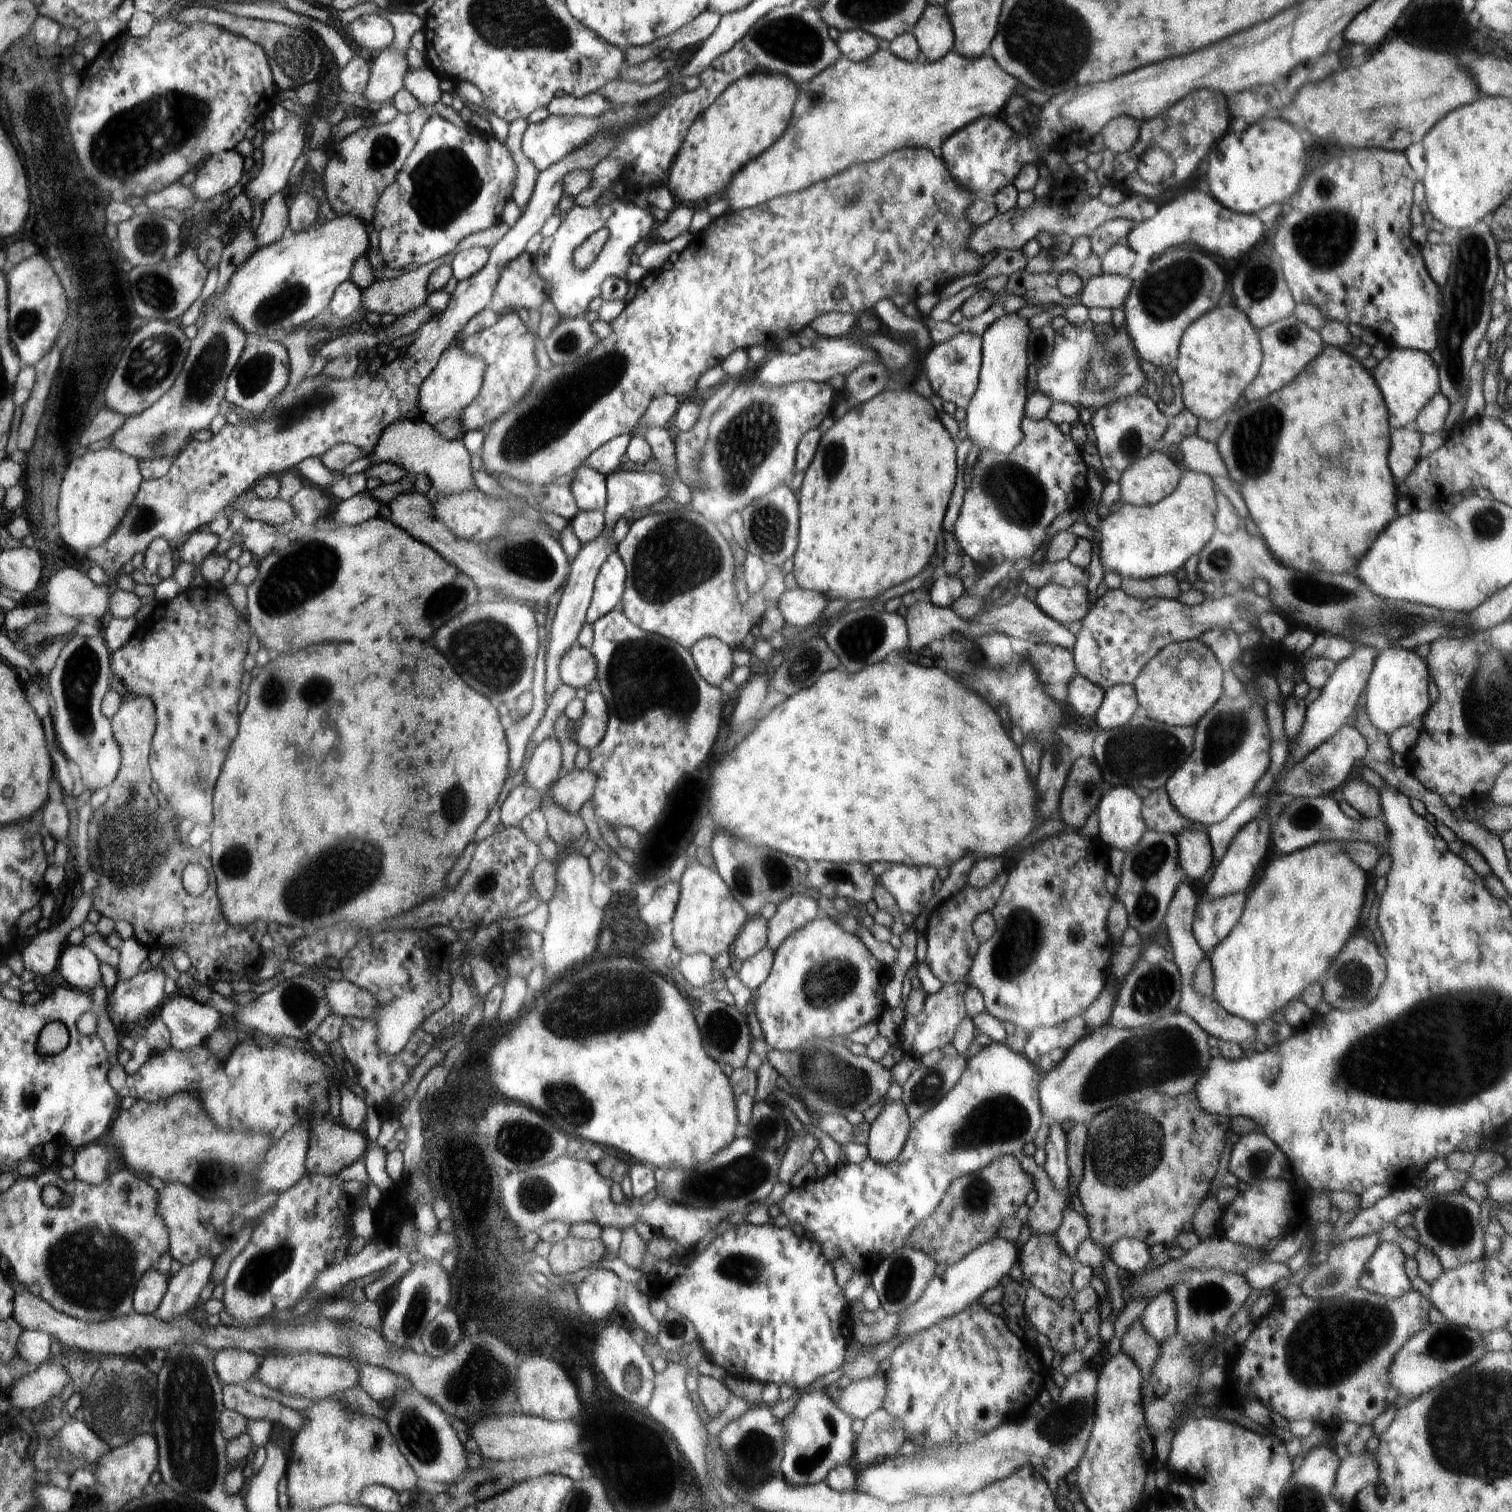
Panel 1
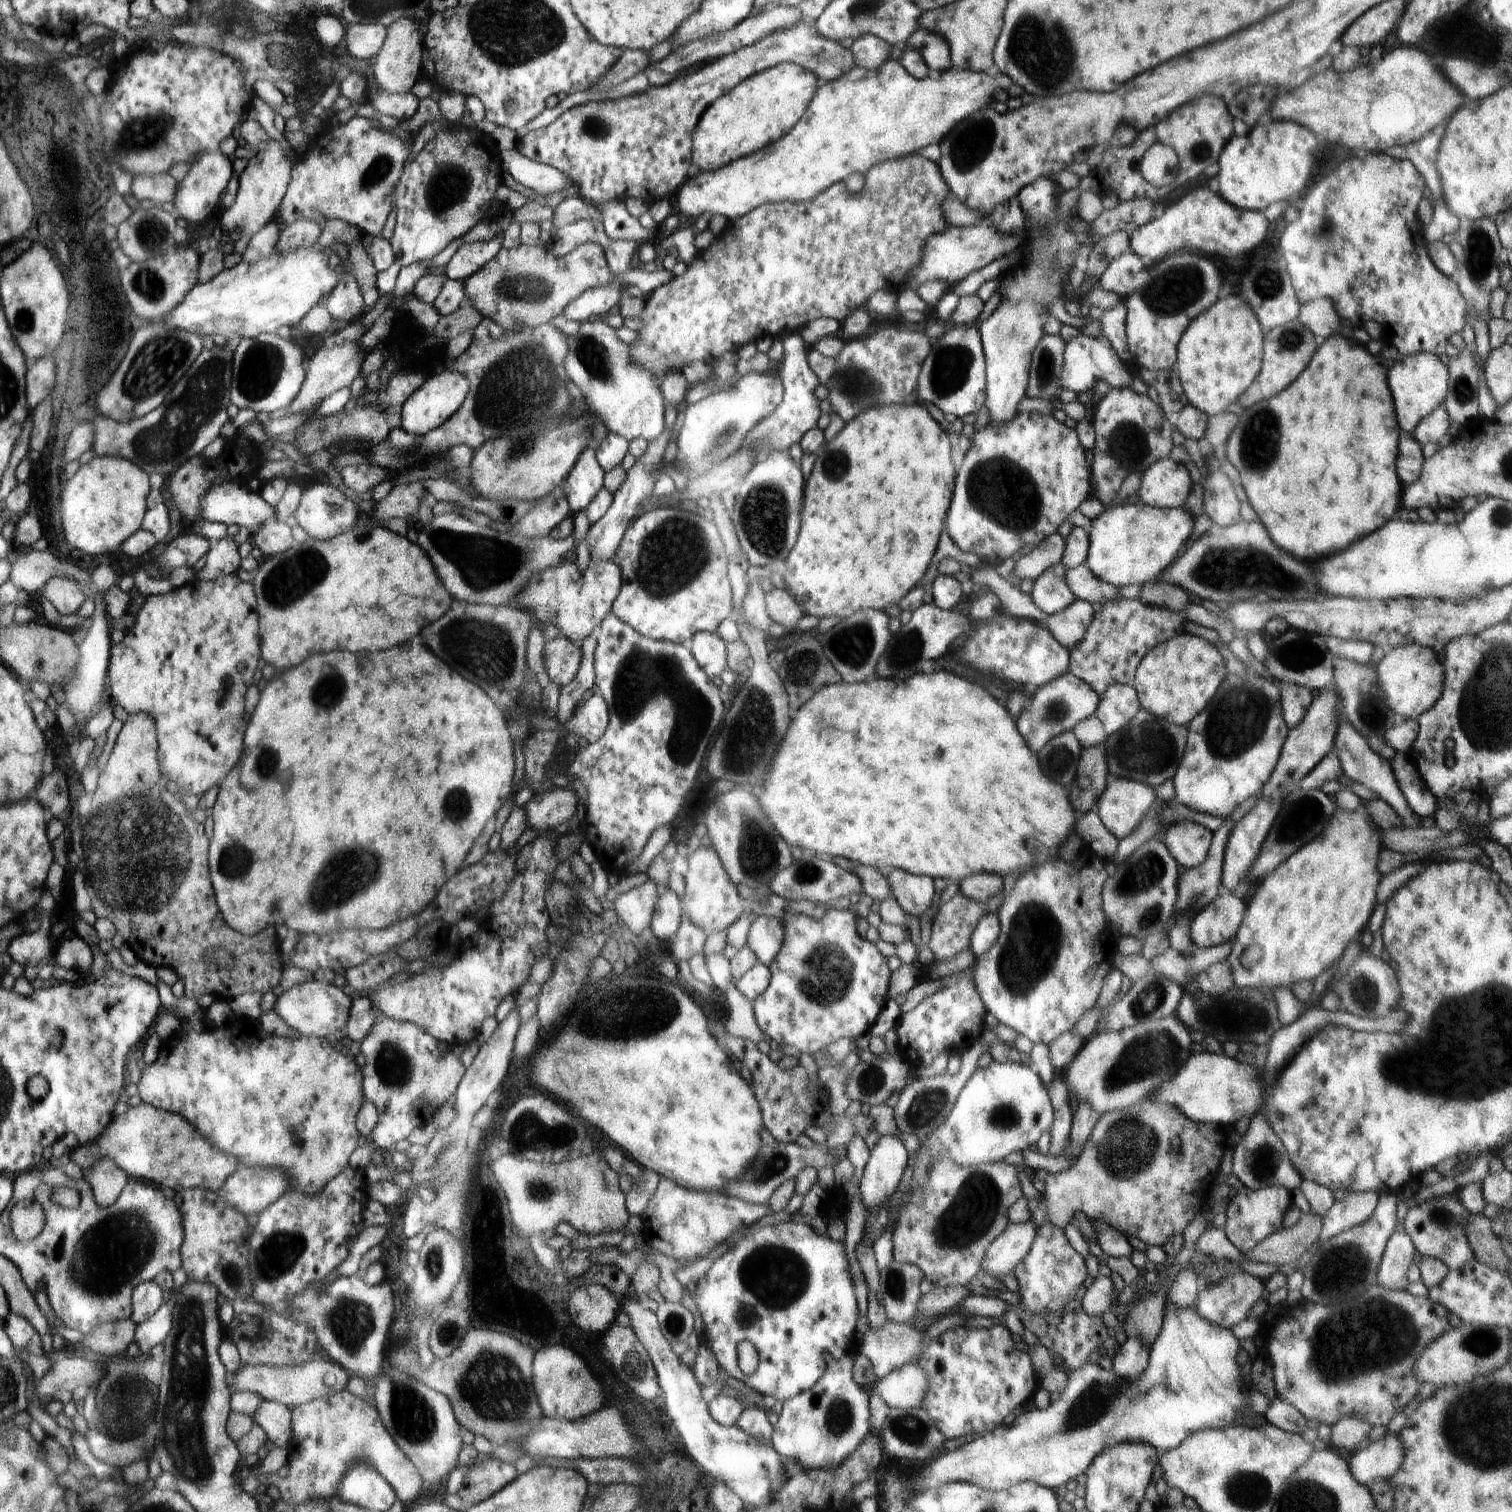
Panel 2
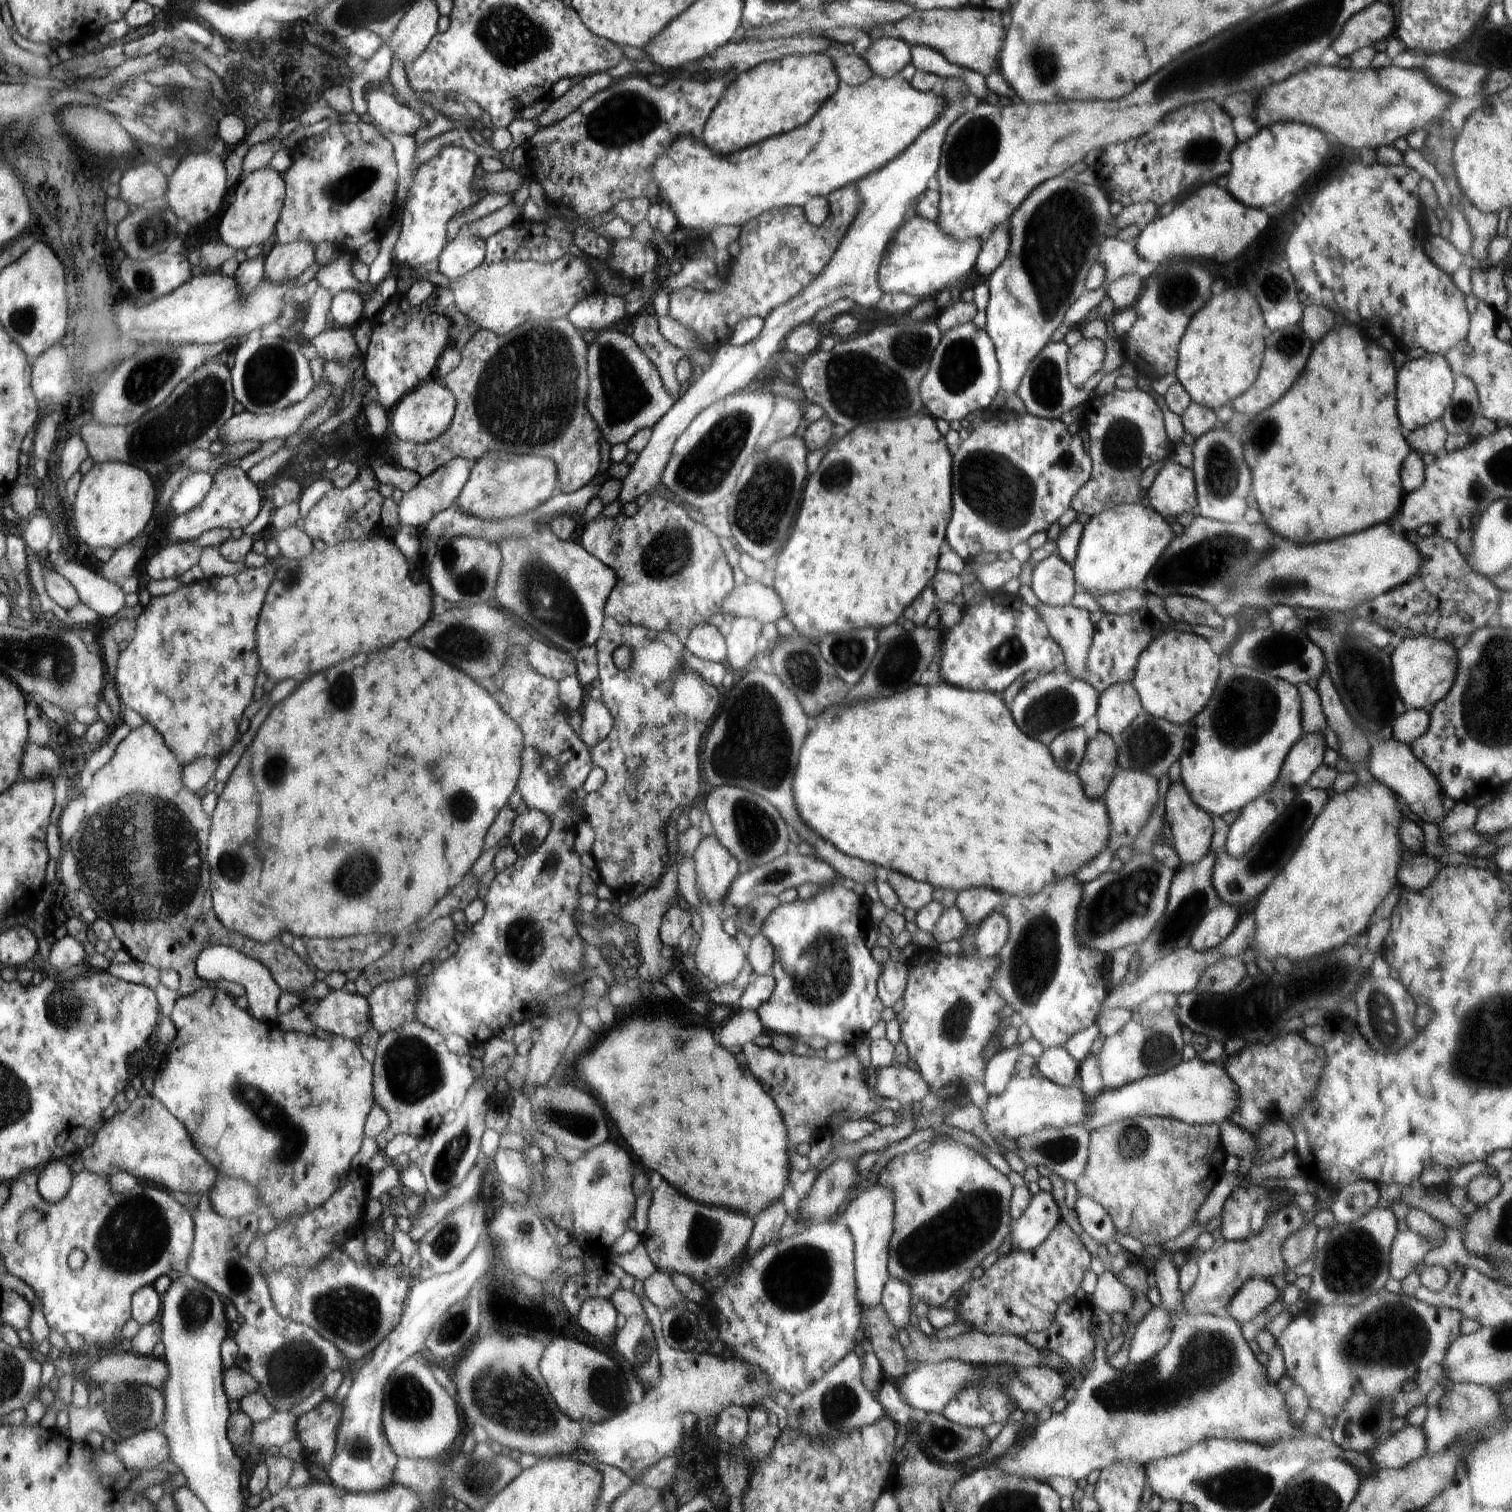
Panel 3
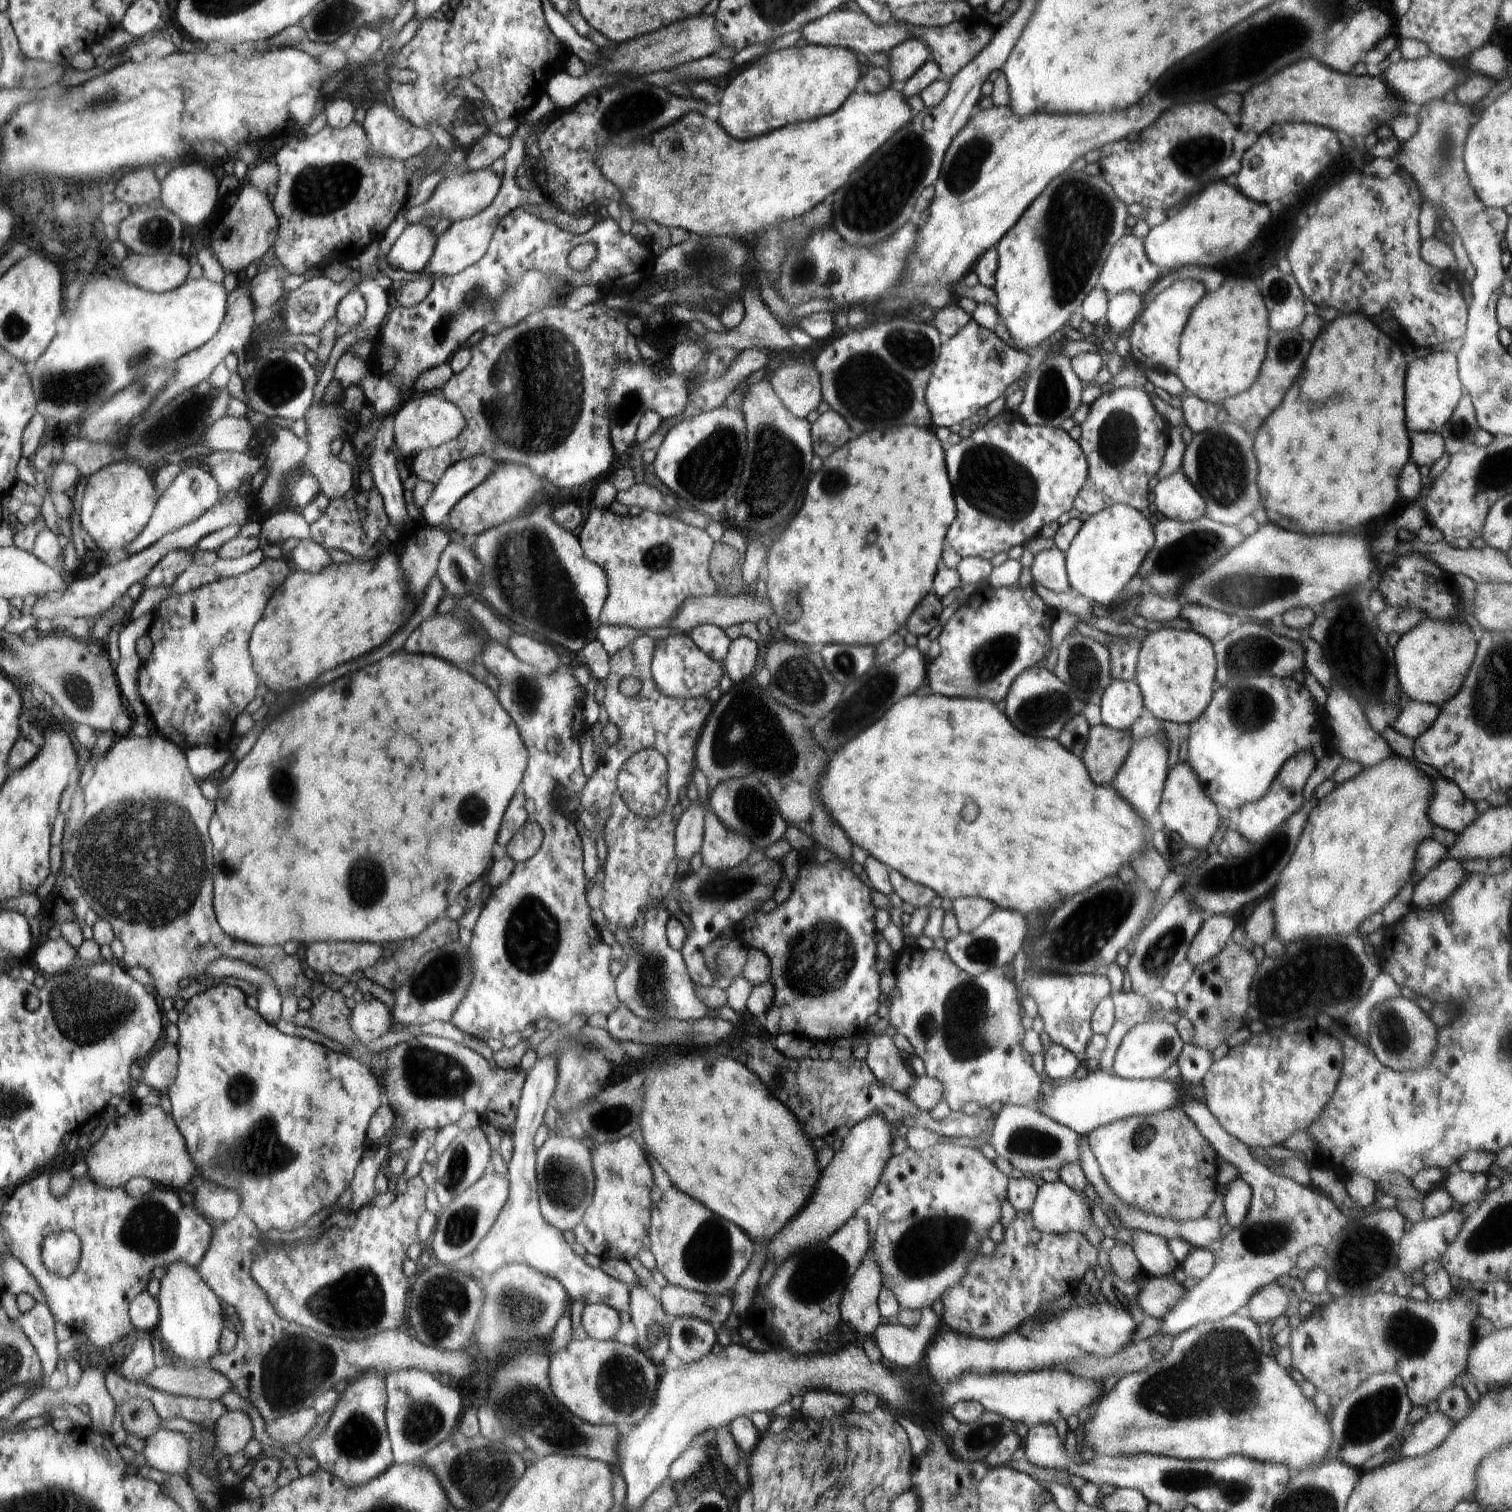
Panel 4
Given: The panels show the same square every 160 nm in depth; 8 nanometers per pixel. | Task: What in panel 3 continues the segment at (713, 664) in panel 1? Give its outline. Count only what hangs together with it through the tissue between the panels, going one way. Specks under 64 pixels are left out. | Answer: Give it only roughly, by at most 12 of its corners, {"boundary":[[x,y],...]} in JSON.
{"boundary":[[698,624],[686,640],[700,660],[722,663],[724,636],[712,624]]}

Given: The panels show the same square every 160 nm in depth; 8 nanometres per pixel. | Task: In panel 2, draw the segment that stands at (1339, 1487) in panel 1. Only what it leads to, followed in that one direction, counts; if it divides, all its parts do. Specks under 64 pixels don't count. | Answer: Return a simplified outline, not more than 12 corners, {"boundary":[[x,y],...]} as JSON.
{"boundary":[[1388,1432],[1352,1452],[1350,1474],[1368,1488],[1402,1466],[1404,1450]]}

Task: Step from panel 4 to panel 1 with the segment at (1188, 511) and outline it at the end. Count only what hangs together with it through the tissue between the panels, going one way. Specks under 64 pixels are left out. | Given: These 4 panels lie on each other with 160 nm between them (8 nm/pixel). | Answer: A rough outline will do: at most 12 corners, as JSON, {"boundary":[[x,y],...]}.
{"boundary":[[1152,451],[1121,474],[1121,500],[1155,505],[1182,475]]}

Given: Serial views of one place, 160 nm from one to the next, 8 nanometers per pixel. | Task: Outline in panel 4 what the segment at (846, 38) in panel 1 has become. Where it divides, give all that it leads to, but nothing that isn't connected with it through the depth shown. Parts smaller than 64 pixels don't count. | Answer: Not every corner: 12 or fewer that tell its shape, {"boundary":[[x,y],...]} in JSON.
{"boundary":[[906,39],[888,52],[892,83],[904,84],[932,60],[926,41]]}

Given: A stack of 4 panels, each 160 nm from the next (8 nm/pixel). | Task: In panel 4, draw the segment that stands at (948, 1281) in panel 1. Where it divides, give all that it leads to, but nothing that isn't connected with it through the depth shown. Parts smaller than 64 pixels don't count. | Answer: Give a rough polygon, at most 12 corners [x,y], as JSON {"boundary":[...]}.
{"boundary":[[1039,1183],[1029,1214],[1043,1233],[1096,1227],[1086,1195]]}

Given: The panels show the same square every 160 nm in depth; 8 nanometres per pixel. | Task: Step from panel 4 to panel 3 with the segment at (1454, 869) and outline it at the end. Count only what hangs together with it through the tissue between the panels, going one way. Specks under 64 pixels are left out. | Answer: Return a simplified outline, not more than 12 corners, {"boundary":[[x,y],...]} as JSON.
{"boundary":[[1423,853],[1414,865],[1400,862],[1397,882],[1409,890],[1422,890],[1442,866]]}

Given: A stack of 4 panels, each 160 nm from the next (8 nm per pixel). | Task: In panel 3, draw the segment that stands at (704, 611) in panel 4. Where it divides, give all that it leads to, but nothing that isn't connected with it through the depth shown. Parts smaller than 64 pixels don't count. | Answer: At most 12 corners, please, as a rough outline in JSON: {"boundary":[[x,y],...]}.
{"boundary":[[747,580],[722,602],[722,613],[762,625],[784,615],[776,590]]}

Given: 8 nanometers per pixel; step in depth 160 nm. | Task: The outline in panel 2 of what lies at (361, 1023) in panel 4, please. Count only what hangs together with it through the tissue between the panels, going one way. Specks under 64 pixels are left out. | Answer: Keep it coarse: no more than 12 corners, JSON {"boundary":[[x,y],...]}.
{"boundary":[[313,979],[274,1010],[300,1037],[342,1035],[353,1003]]}

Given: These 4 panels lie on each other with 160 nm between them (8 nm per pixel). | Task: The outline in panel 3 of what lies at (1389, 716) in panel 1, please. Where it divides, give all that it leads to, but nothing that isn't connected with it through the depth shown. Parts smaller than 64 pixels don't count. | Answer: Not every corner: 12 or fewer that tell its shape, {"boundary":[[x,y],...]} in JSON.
{"boundary":[[1404,638],[1390,650],[1403,705],[1430,710],[1448,694],[1458,643]]}

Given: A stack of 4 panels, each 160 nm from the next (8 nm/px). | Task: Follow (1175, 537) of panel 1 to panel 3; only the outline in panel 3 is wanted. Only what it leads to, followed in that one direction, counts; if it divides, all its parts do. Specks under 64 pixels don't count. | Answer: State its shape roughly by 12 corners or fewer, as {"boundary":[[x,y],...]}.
{"boundary":[[1140,502],[1084,526],[1072,565],[1092,596],[1144,589],[1174,535]]}

